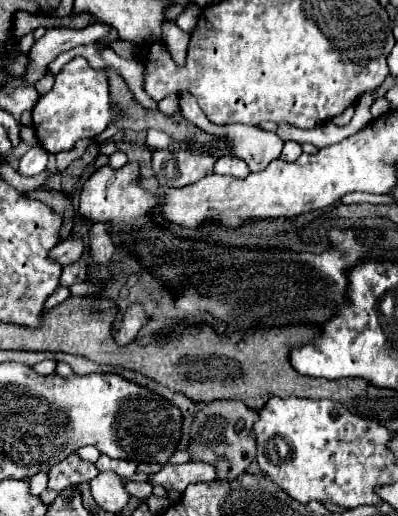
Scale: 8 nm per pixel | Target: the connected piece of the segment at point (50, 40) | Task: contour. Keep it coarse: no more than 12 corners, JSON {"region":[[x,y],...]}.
{"region":[[49,28],[29,52],[21,82],[35,86],[59,54],[107,42],[113,28]]}

